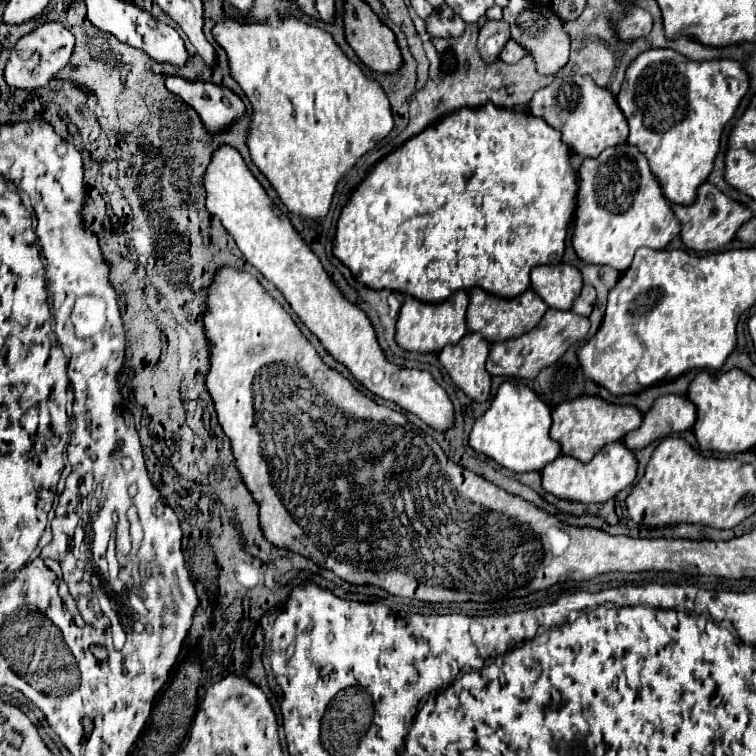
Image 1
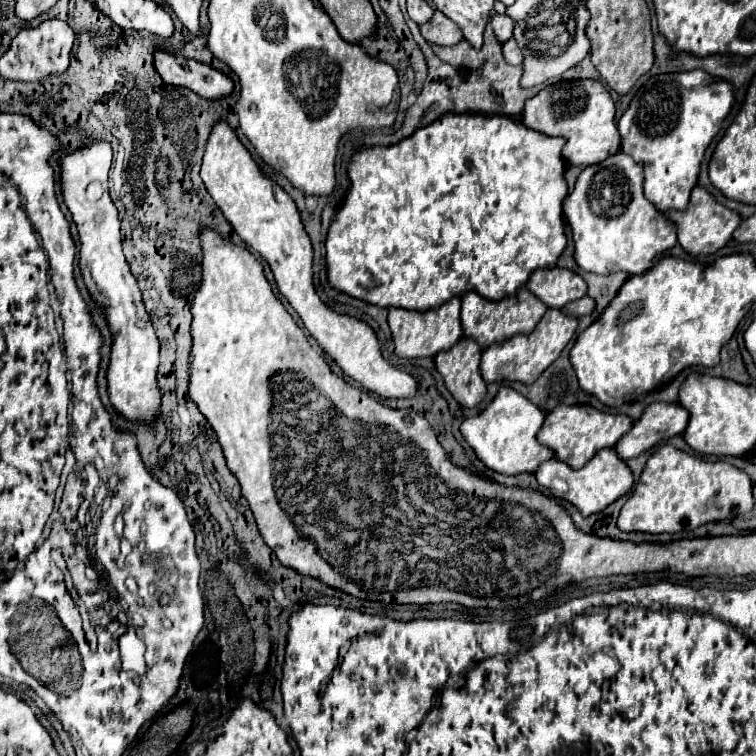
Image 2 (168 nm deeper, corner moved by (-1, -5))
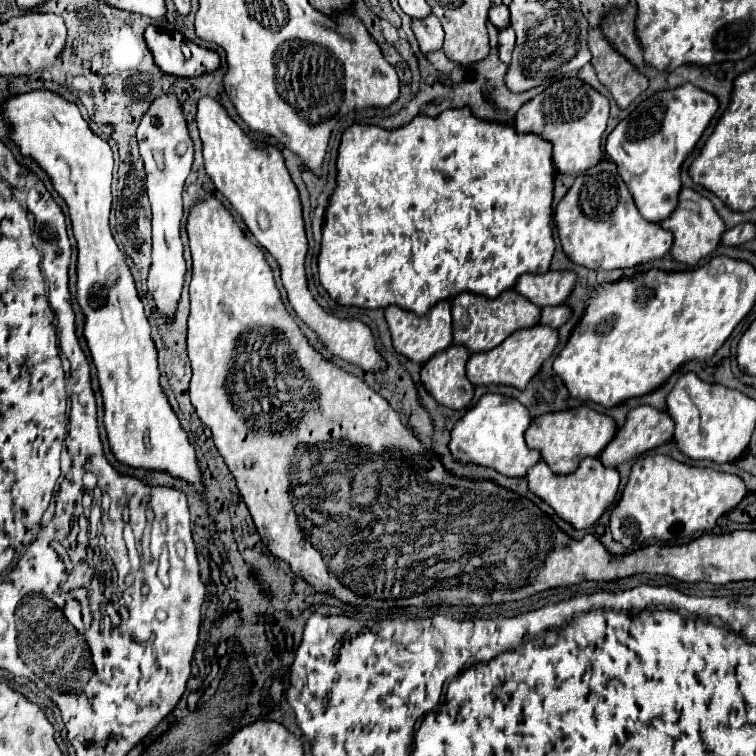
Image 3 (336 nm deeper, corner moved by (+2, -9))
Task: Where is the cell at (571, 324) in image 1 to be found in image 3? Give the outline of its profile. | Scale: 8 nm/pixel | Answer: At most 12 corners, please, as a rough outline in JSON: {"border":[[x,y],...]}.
{"border":[[531,326],[471,354],[475,386],[525,388],[557,346],[557,330]]}

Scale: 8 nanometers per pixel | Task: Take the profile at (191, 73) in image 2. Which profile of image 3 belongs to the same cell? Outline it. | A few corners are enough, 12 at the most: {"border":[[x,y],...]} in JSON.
{"border":[[149,24],[157,66],[191,78],[219,68],[215,50]]}

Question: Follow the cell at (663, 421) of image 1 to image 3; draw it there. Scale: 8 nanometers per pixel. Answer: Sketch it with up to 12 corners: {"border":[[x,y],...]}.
{"border":[[637,406],[601,452],[605,466],[641,456],[673,438],[673,420]]}

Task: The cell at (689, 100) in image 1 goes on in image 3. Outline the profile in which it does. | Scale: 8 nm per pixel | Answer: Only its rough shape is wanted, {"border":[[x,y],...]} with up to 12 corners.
{"border":[[693,84],[649,96],[607,136],[645,220],[675,210],[681,164],[717,108]]}

